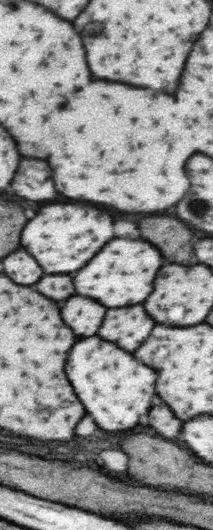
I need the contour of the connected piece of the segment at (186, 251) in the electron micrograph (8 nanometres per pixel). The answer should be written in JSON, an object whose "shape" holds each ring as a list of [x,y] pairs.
{"shape":[[[145,216],[137,222],[139,234],[143,240],[149,240],[151,244],[157,244],[161,252],[165,252],[165,258],[175,264],[189,264],[191,262],[191,234],[175,218],[165,216]]]}

